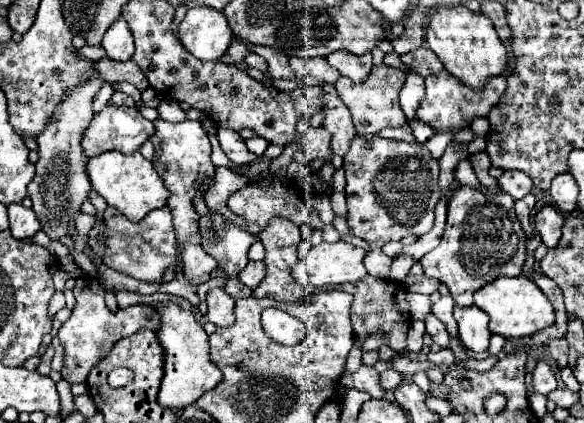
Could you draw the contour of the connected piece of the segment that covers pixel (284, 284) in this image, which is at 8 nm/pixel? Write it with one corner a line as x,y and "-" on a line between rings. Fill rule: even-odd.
276,217
266,229
264,233
260,233
260,241
266,249
266,277
262,279
262,283
254,289
254,297
270,297
276,299
280,303
300,303
300,301
308,301
308,297
312,297
314,287
302,287
294,281
292,277
292,269
296,267
298,261
298,243
300,243
300,231
294,223

